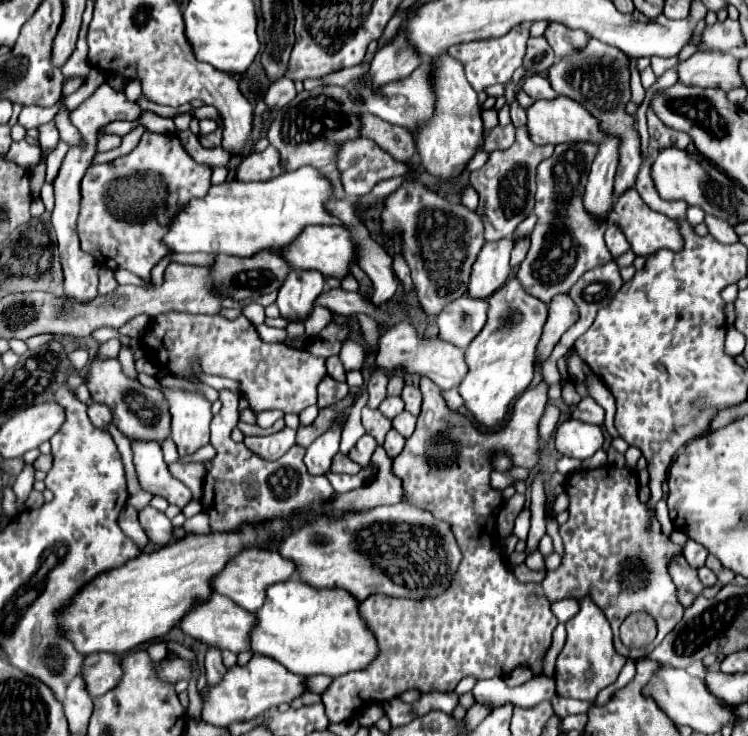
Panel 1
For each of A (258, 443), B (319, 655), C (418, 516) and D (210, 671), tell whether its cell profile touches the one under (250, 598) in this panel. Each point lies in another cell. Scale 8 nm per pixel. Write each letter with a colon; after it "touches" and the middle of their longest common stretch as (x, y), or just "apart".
A: apart
B: touches (271, 586)
C: touches (289, 559)
D: apart

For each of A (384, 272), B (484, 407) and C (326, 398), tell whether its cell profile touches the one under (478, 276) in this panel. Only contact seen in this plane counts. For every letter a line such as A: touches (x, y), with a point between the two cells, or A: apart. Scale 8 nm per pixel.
A: apart
B: touches (500, 287)
C: apart

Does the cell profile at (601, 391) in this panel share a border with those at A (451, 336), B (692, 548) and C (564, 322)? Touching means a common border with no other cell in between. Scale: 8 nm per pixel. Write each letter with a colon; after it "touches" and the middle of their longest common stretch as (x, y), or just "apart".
A: apart
B: apart
C: apart

